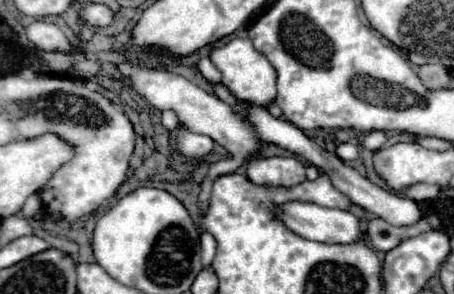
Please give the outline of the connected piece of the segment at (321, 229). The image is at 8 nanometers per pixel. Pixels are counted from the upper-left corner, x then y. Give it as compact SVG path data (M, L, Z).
M291 201L279 207L279 219L297 235L319 243L351 245L363 235L359 219L341 209L329 209L315 203Z

